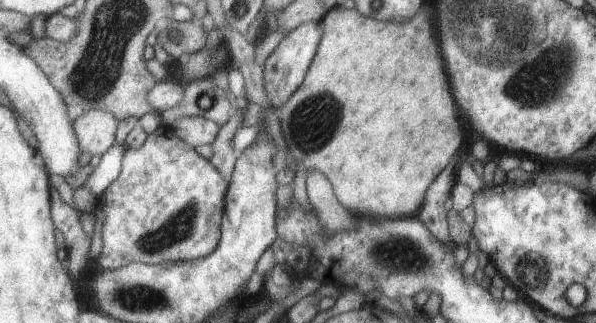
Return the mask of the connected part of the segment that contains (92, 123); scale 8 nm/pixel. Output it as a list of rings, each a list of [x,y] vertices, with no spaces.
[[[93,109],[73,120],[80,151],[91,156],[103,155],[115,143],[119,119],[113,113]]]

